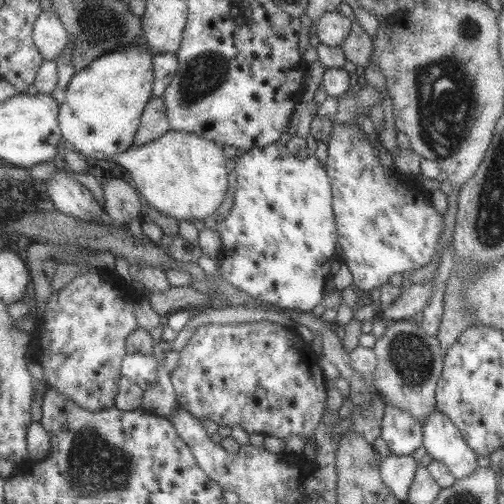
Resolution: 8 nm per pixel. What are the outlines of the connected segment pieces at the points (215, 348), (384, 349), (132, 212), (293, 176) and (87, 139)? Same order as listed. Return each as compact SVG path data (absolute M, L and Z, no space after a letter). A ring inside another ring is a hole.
M258 320L239 324L211 324L207 323L196 328L185 346L177 353L179 360L177 368L173 368L170 374L170 381L181 408L185 408L189 414L197 419L207 419L217 425L231 427L237 425L247 433L261 433L284 440L289 434L298 434L306 440L311 437L313 430L321 421L321 413L325 410L325 378L318 365L318 356L311 349L309 342L304 341L295 330L266 321Z
M414 320L393 321L385 332L377 337L372 351L376 356L376 367L372 372L374 387L393 408L407 412L419 424L436 410L434 390L442 371L444 357L439 341L425 334L421 324Z
M107 178L102 185L104 210L115 224L128 224L131 219L141 217L143 205L137 194L121 178Z
M277 140L261 148L246 150L234 163L236 190L229 213L220 221L215 216L204 221L209 230L219 233L221 239L216 274L261 302L313 312L326 292L325 284L332 275L330 264L338 259L335 253L337 232L331 206L331 187L323 162L314 155L297 158Z
M129 44L113 52L97 56L83 70L74 73L60 110L60 127L68 146L74 147L86 160L113 160L113 155L129 150L136 140L141 115L152 98L153 50L141 44Z

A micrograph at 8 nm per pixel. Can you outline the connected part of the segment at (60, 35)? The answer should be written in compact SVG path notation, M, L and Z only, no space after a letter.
M51 9L34 25L33 38L45 59L57 61L70 44L70 35L60 17Z

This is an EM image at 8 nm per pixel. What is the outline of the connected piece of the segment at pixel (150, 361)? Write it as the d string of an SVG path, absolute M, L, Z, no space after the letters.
M125 354L120 364L120 374L133 380L142 391L151 388L157 378L157 360L151 354Z

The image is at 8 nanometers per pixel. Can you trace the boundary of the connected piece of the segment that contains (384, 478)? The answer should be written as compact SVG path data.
M393 455L380 460L380 480L388 490L401 502L408 501L411 486L418 464L411 455Z

